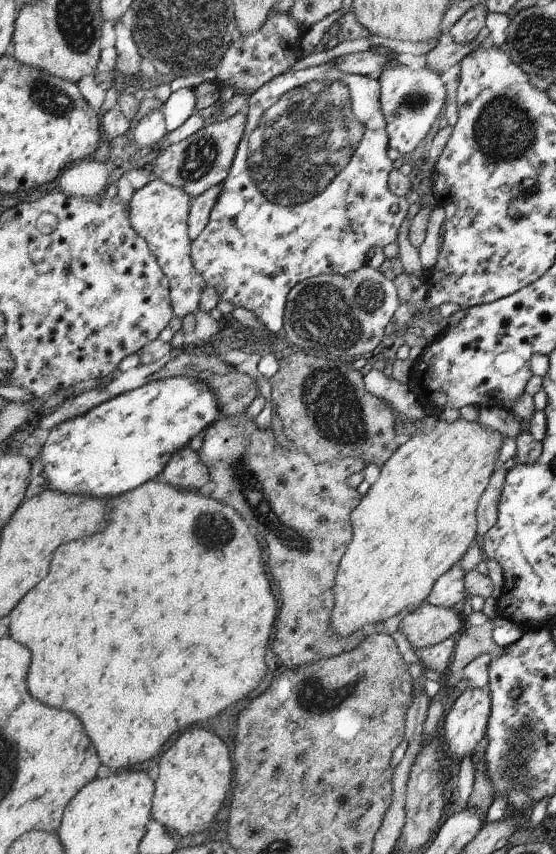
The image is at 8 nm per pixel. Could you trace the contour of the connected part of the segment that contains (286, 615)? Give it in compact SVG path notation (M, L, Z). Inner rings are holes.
M246 412L230 418L220 416L214 421L203 438L199 454L201 461L208 466L209 480L214 484L210 496L237 510L264 542L264 551L268 554L267 570L273 578L282 605L281 613L278 614L276 639L272 642L272 650L282 660L282 664L286 668L297 667L355 649L366 638L369 630L358 629L344 638L335 633L331 625L334 608L332 588L340 559L352 544L352 512L364 497L356 488L346 485L346 478L360 472L365 462L344 457L318 464L296 447L282 450L276 443L273 430L258 430L254 419L246 418Z

